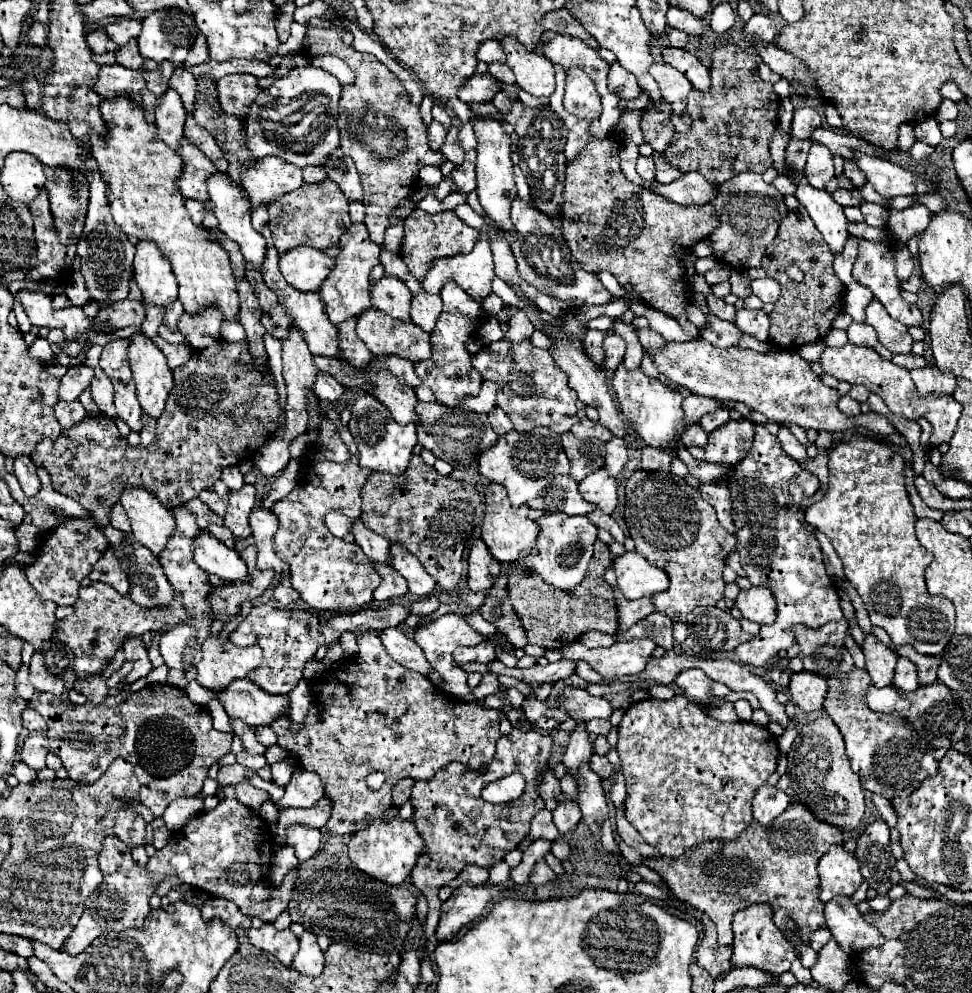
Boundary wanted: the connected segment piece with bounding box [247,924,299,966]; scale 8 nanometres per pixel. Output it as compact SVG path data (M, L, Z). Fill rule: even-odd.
M263 924L261 928L249 928L247 934L253 946L273 954L285 966L291 966L299 950L299 940L291 930L275 930L273 924Z

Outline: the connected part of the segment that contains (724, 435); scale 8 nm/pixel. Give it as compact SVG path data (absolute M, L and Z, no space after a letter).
M747 418L729 420L727 424L709 434L709 442L705 446L705 460L737 464L745 458L751 444L753 424Z

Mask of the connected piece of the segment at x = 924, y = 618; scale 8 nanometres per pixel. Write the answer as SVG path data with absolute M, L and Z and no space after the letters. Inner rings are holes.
M855 434L849 442L841 442L829 454L829 490L821 502L805 510L805 520L819 528L843 560L845 578L857 588L865 602L869 618L875 626L887 630L895 646L913 646L919 654L937 656L943 652L955 632L955 606L945 596L931 596L925 584L925 568L931 564L929 554L915 536L917 516L909 502L905 486L905 460L891 446L873 438Z

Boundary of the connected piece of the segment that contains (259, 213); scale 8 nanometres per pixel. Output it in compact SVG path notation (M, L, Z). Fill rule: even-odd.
M251 206L251 218L253 218L253 228L257 232L261 232L265 238L271 236L271 230L269 230L269 214L267 214L267 208L253 208Z

